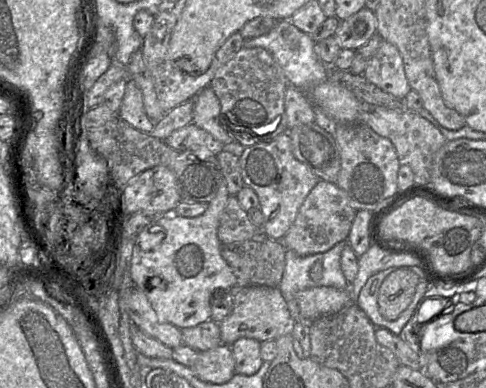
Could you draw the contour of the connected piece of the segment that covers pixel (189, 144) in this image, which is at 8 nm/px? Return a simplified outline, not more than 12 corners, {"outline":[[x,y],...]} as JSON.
{"outline":[[191,123],[164,142],[178,151],[217,156],[224,144]]}

